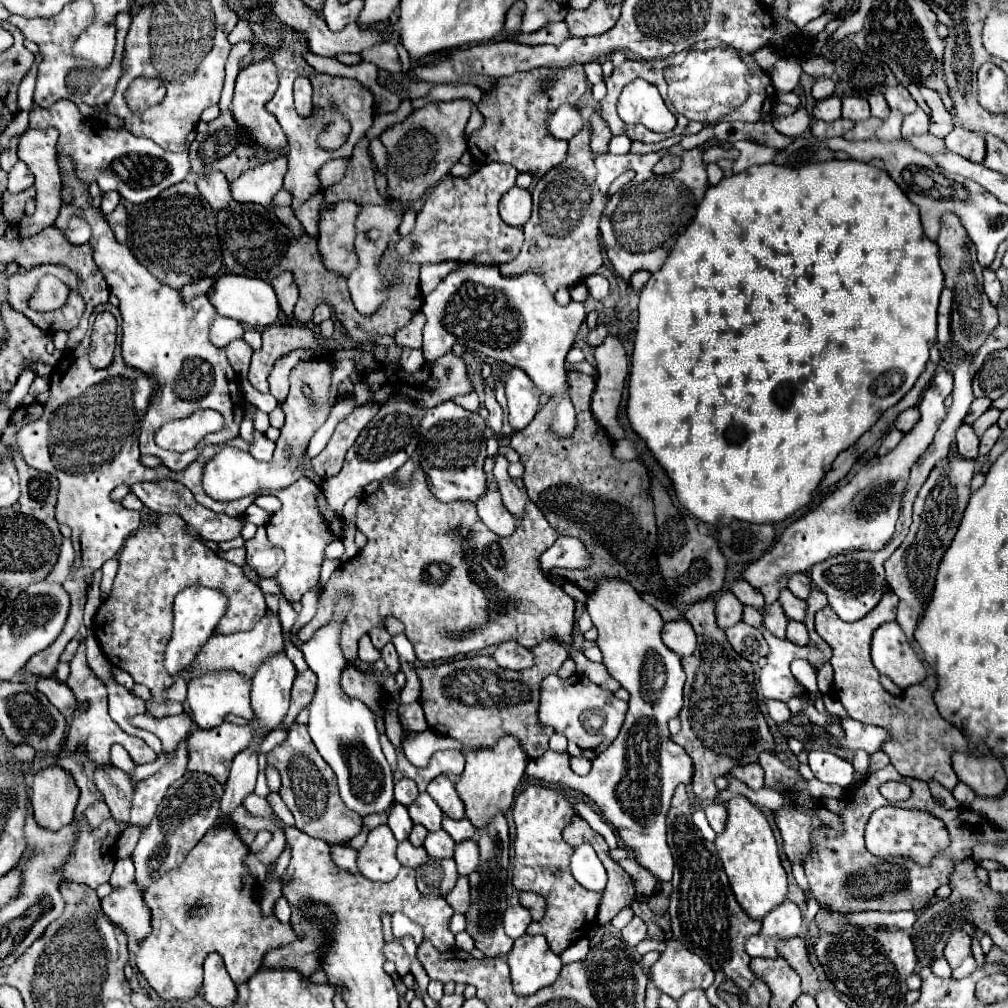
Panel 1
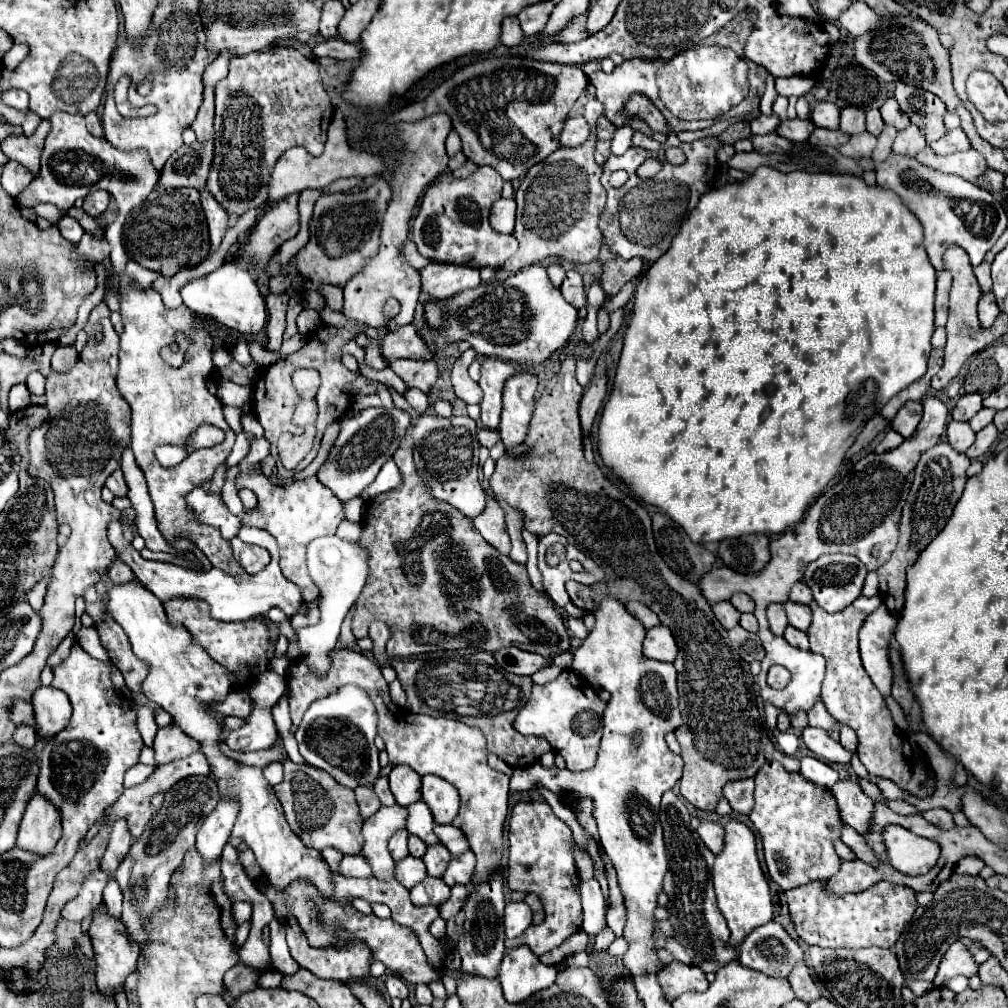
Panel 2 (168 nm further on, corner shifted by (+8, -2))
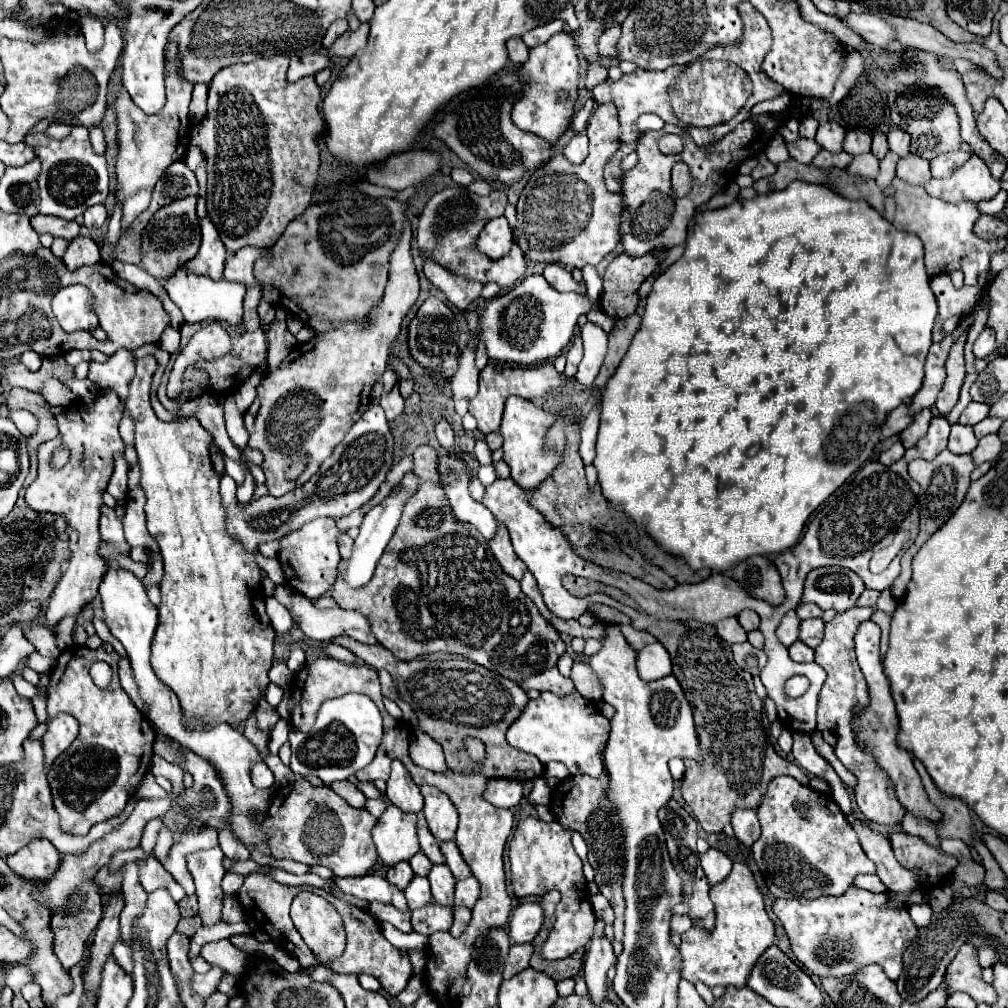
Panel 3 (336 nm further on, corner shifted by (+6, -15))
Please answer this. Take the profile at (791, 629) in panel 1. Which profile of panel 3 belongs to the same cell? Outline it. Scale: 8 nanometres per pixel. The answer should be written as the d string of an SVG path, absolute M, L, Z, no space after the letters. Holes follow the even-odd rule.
M801 640L789 646L789 654L795 662L813 662L813 650L807 644L803 644Z

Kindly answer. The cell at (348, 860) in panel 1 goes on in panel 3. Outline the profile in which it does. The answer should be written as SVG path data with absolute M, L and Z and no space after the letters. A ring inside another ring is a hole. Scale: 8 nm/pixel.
M367 874L367 876L359 876L359 878L335 878L335 884L343 892L363 898L367 902L373 902L373 900L391 902L389 882L377 874Z

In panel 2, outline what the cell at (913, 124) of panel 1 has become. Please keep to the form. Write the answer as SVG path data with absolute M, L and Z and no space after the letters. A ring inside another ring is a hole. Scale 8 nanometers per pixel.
M909 125L905 131L899 131L897 139L893 143L893 151L897 155L911 155L911 157L915 157L925 147L927 147L925 137L921 135L921 131L915 125Z

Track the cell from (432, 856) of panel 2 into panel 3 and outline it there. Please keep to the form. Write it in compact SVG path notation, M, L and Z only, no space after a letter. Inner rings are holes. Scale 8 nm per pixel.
M435 864L429 872L431 892L433 900L445 906L453 906L453 888L455 888L455 876L451 876L451 870L445 864Z

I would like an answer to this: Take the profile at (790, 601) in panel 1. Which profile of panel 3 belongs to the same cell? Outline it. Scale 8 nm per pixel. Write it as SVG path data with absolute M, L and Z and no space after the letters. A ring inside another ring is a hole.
M809 618L801 622L799 640L805 642L809 648L815 648L823 638L823 620L821 618Z

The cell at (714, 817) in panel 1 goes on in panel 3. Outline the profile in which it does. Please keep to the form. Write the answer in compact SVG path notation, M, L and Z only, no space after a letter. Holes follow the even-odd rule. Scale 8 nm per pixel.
M709 848L701 856L701 866L703 866L703 870L705 870L711 886L723 882L727 878L727 874L731 872L731 860L729 860L729 856L723 854L717 848Z

